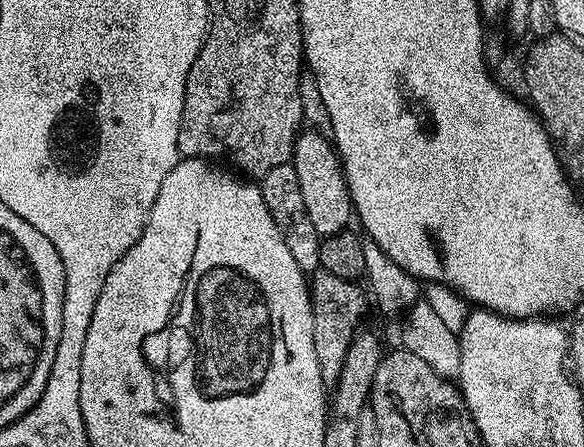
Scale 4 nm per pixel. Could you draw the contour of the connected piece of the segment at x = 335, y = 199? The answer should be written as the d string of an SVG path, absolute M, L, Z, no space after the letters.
M299 131L294 141L292 163L296 177L299 178L300 191L307 206L308 217L322 238L336 235L347 227L352 220L352 205L342 163L333 143L318 132Z

